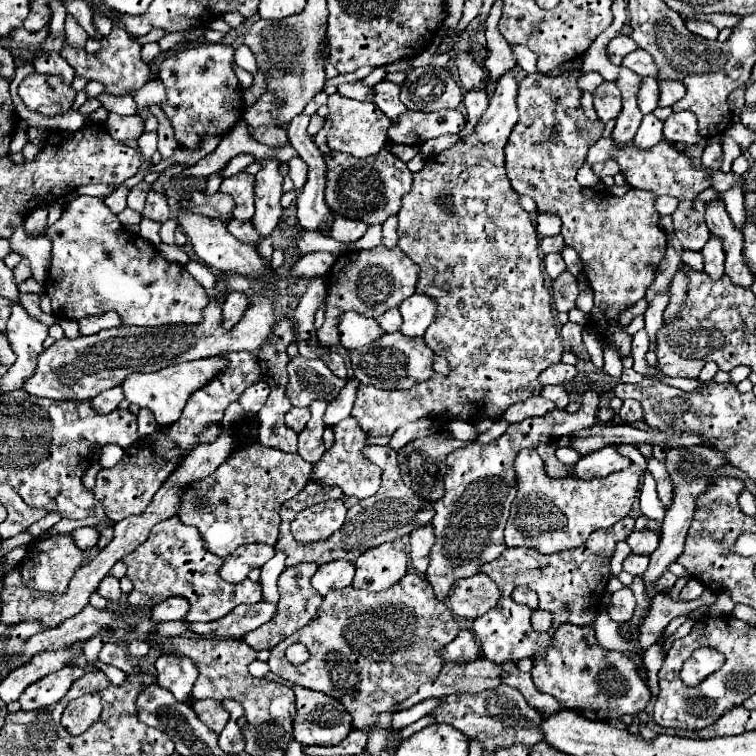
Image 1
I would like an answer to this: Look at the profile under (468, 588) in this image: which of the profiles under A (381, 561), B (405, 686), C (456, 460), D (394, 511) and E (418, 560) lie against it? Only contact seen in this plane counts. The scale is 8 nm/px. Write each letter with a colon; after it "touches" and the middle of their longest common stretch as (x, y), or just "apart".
A: apart
B: touches (449, 608)
C: touches (457, 580)
D: apart
E: apart

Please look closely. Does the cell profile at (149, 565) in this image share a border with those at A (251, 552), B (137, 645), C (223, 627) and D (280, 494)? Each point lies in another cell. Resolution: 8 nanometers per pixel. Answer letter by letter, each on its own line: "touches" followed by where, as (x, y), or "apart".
A: touches (225, 580)
B: apart
C: touches (225, 614)
D: touches (200, 536)

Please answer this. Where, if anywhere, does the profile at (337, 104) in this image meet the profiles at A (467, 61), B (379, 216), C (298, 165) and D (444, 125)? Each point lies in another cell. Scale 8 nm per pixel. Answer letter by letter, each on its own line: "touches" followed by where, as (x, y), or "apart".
A: apart
B: touches (359, 157)
C: apart
D: touches (387, 131)

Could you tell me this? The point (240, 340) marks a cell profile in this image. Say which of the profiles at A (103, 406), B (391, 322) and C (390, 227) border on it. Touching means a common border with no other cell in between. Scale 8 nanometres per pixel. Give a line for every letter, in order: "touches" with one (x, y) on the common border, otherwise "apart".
A: touches (105, 390)
B: apart
C: apart

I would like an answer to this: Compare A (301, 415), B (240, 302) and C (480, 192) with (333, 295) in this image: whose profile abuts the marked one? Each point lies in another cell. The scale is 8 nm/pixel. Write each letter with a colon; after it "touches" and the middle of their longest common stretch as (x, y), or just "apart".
A: apart
B: apart
C: touches (414, 262)

